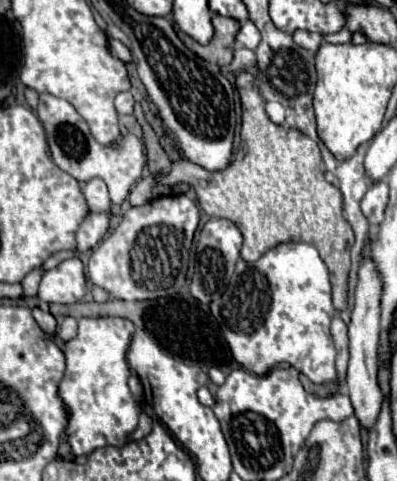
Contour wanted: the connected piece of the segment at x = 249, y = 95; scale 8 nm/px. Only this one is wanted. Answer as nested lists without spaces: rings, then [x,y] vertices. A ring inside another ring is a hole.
[[[244,71],[236,77],[236,89],[240,93],[244,117],[242,117],[242,143],[240,143],[240,149],[233,156],[232,163],[226,169],[212,171],[212,173],[198,167],[198,165],[188,163],[184,174],[183,163],[190,161],[180,159],[172,163],[170,173],[166,173],[166,175],[152,175],[150,173],[142,181],[138,181],[134,185],[134,189],[130,191],[128,201],[130,201],[130,205],[146,205],[152,199],[152,189],[156,185],[176,185],[182,182],[192,185],[196,191],[198,203],[206,215],[228,219],[240,229],[240,233],[244,237],[242,259],[248,263],[262,257],[274,245],[280,245],[286,241],[302,241],[302,243],[314,245],[318,249],[322,261],[326,263],[326,267],[332,271],[330,281],[332,281],[334,307],[338,311],[344,311],[348,305],[346,295],[348,295],[350,251],[348,251],[348,237],[346,237],[346,219],[342,217],[342,193],[324,179],[324,167],[322,167],[322,157],[320,157],[318,145],[310,137],[306,137],[302,131],[284,129],[284,127],[280,127],[268,119],[268,115],[264,111],[264,99],[258,93],[256,81],[250,73]],[[256,157],[258,157],[258,177],[254,171],[254,159]]]

